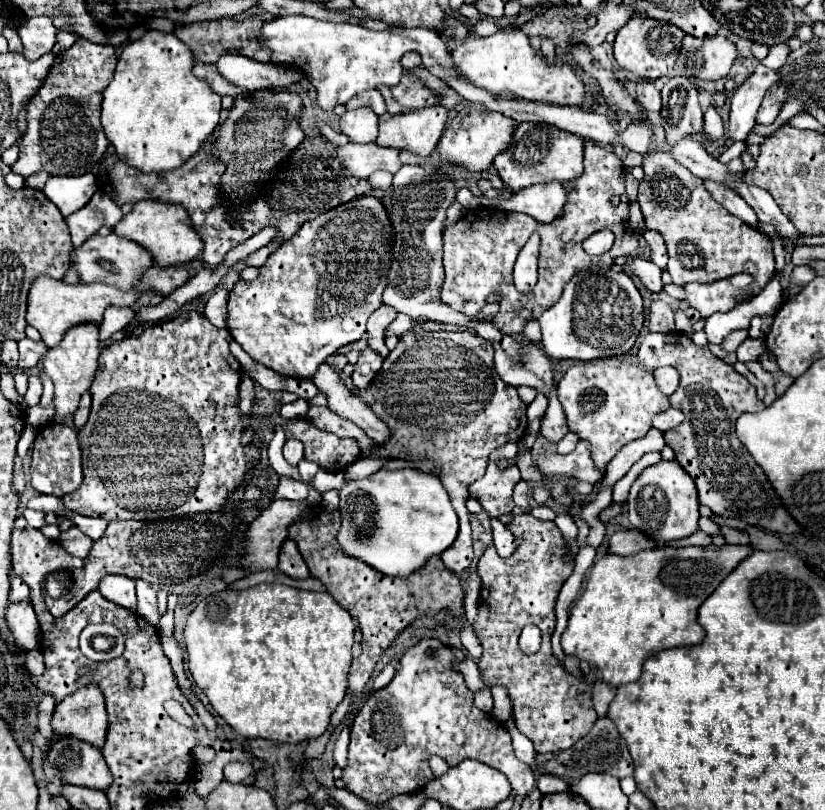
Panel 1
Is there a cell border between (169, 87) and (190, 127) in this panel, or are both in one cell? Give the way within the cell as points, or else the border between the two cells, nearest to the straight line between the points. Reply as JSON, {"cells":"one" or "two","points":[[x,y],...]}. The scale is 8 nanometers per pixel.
{"cells":"one","points":[[180,107]]}

